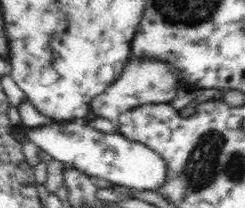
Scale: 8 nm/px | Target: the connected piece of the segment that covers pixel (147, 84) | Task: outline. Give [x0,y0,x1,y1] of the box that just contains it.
[89,59,178,121]

